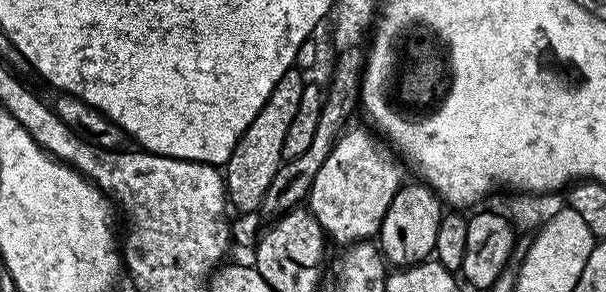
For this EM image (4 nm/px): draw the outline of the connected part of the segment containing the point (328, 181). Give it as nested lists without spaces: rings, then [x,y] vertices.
[[[352,128],[339,135],[334,149],[324,158],[308,197],[310,213],[322,223],[323,229],[334,230],[333,241],[335,238],[345,244],[377,235],[392,198],[404,184],[399,157],[385,143],[374,141],[364,129]]]

